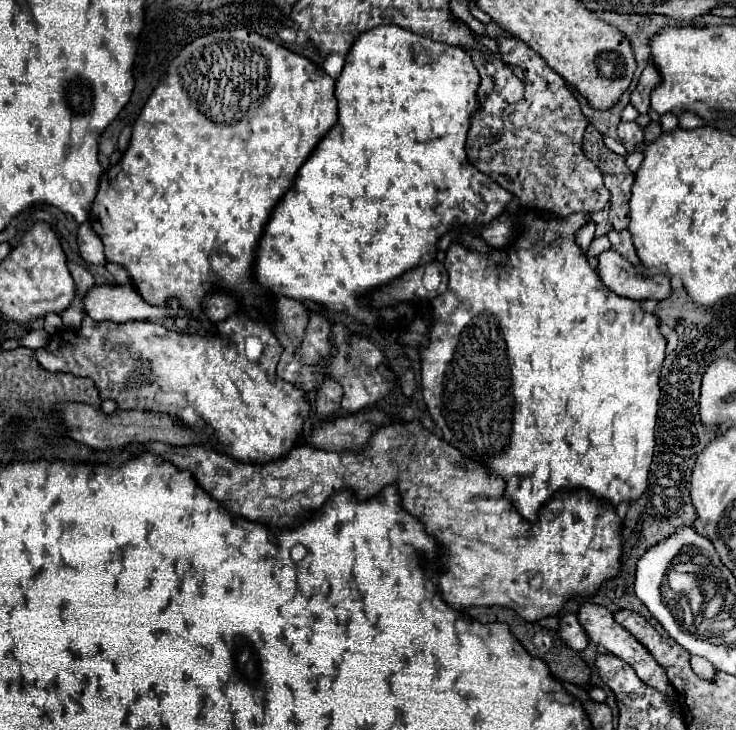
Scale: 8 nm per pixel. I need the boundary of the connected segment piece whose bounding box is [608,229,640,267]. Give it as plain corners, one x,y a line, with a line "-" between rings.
612,229
612,231
608,233
608,239
610,239
614,251
618,251
618,253
620,253
624,259
628,259
632,265
636,265
636,267
640,265
640,259
638,259
638,255
636,255
636,251
634,251
634,245
632,245
632,235
630,235
628,229
624,229
624,231

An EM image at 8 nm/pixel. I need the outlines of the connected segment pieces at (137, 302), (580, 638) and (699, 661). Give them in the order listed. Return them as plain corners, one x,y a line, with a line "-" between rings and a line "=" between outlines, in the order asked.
96,285
84,297
86,313
96,321
148,321
174,317
180,307
154,307
146,303
132,285
=
568,613
560,619
560,639
572,647
572,649
584,649
588,645
588,637
586,637
586,631
580,627
578,623
578,617
=
690,657
690,665
692,665
694,673
698,677
702,677
702,679
710,679
714,675
714,667
706,659
702,659
702,657

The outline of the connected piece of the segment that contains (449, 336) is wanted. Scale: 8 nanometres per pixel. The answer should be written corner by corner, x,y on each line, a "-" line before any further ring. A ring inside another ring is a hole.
530,211
522,215
520,223
526,229
516,239
514,247
506,251
492,251
492,255
486,257
456,243
452,243
452,247
446,251
444,267
448,271
448,289
432,301
434,325
430,331
430,343
420,349
422,389
428,411
442,431
442,437
450,445
460,449
466,457
482,463
504,481
506,499
530,523
538,521
538,511
562,489
586,489
594,499
610,507
618,507
620,503
636,503
648,487
648,471
654,455
654,427
660,401
660,367
666,351
666,339
658,331
658,319
650,313
644,313
642,321
636,323
632,315
640,307
640,303
614,295
608,287
604,287
596,271
588,265
584,253
574,243
574,233
584,223
588,223
588,215
570,215
560,221
550,221
544,215
-
608,309
616,311
614,321
606,319

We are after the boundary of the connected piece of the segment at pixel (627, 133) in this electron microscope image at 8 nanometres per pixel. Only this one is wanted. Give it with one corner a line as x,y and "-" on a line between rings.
636,121
630,123
620,123
618,125
618,137
624,143
632,143
632,145
640,145
642,143
642,129
636,125

